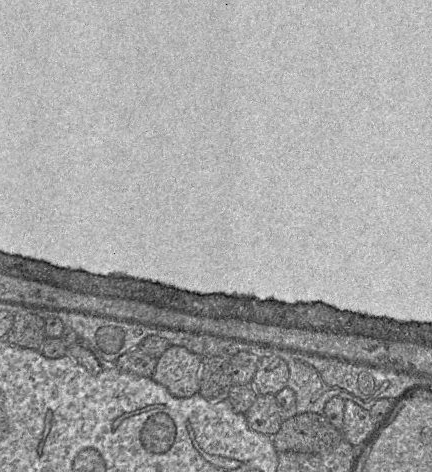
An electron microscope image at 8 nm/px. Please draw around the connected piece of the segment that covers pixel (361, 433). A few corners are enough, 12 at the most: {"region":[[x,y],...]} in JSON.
{"region":[[343,400],[343,439],[356,447],[369,439],[376,422],[369,411]]}

